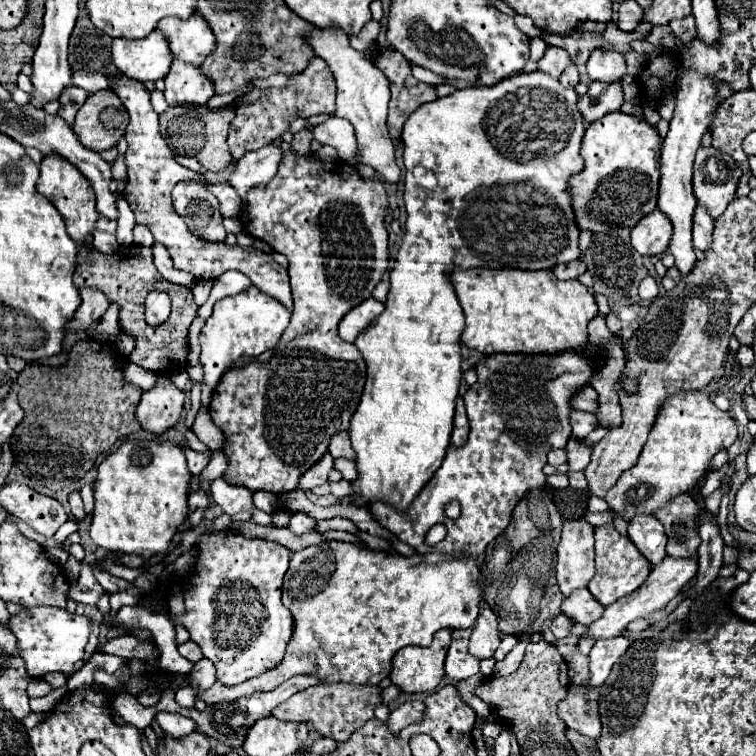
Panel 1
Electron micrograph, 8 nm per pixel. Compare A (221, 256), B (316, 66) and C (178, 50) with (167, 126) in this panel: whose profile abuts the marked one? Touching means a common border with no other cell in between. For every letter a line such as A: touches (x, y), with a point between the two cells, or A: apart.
A: touches (164, 138)
B: touches (227, 137)
C: apart

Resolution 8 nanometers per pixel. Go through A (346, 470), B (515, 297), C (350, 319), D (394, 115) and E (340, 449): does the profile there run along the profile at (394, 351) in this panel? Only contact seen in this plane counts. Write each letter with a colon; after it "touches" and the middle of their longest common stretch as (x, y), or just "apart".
A: touches (357, 472)
B: touches (486, 268)
C: touches (371, 322)
D: touches (412, 113)
E: touches (352, 445)

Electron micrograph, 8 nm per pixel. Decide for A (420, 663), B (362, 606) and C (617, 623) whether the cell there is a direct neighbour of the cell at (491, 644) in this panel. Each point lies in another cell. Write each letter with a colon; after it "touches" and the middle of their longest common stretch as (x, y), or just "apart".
A: apart
B: touches (475, 617)
C: apart

